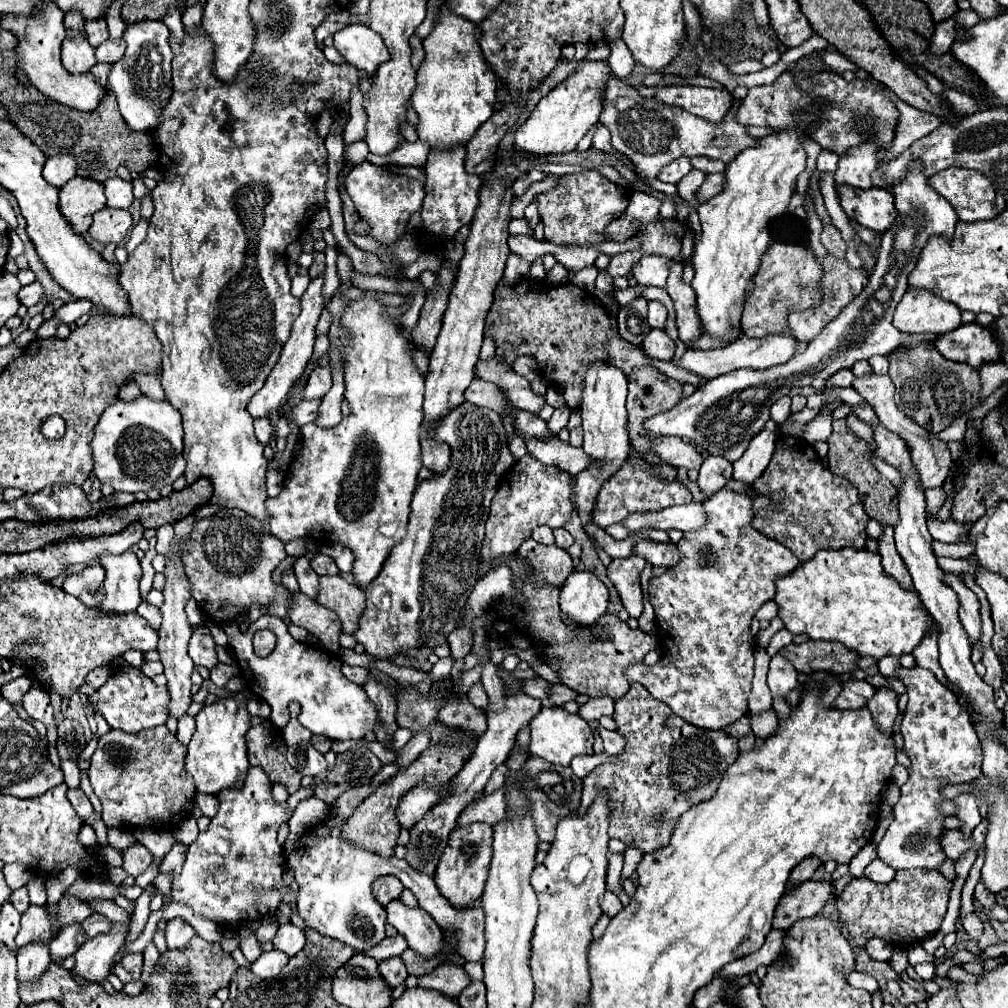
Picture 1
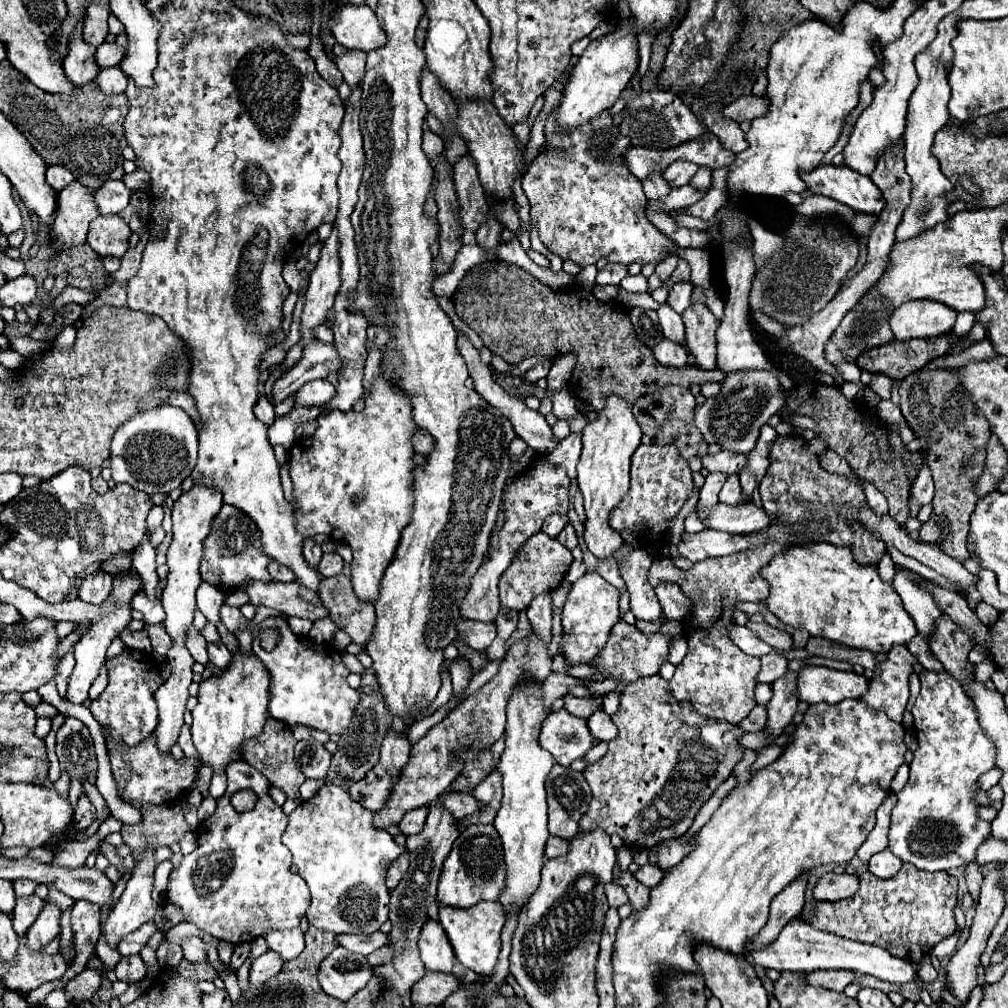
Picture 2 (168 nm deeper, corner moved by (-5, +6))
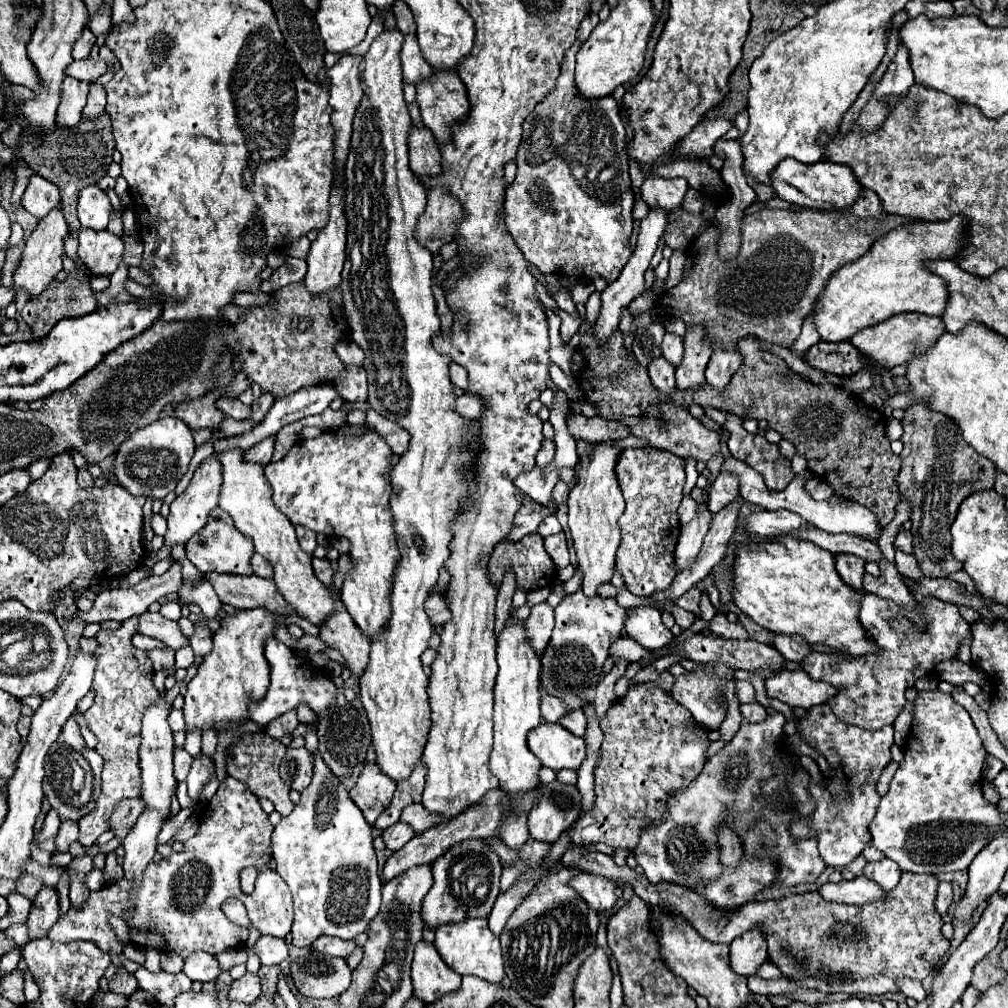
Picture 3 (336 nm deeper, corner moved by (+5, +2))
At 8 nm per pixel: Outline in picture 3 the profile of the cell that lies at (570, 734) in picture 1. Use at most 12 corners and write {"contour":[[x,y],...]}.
{"contour":[[560,724],[528,732],[528,748],[554,772],[578,770],[586,742]]}

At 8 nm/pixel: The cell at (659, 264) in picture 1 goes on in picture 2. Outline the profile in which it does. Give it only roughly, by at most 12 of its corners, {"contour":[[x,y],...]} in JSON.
{"contour":[[614,118],[556,134],[522,176],[540,240],[578,266],[660,264]]}

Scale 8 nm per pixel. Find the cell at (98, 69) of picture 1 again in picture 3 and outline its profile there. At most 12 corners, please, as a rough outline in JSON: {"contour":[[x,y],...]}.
{"contour":[[90,84],[88,102],[82,110],[86,120],[104,114],[106,94]]}

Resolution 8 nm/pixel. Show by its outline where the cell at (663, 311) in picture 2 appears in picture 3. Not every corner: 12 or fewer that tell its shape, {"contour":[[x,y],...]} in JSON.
{"contour":[[666,332],[662,356],[676,368],[682,362],[682,338]]}

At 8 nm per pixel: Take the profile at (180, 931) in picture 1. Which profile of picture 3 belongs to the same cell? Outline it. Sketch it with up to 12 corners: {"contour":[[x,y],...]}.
{"contour":[[194,952],[184,962],[190,980],[210,982],[220,976],[212,954]]}

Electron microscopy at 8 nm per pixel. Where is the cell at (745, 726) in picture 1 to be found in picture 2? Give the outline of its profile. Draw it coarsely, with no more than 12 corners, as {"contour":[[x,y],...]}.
{"contour":[[766,708],[754,710],[740,722],[744,732],[760,732],[766,726]]}

